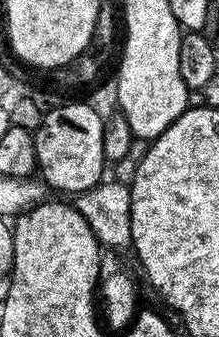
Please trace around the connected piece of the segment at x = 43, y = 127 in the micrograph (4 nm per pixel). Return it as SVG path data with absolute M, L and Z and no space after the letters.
M66 103L43 114L35 130L34 144L39 172L51 190L77 195L101 183L106 166L103 125L103 116L88 103Z

